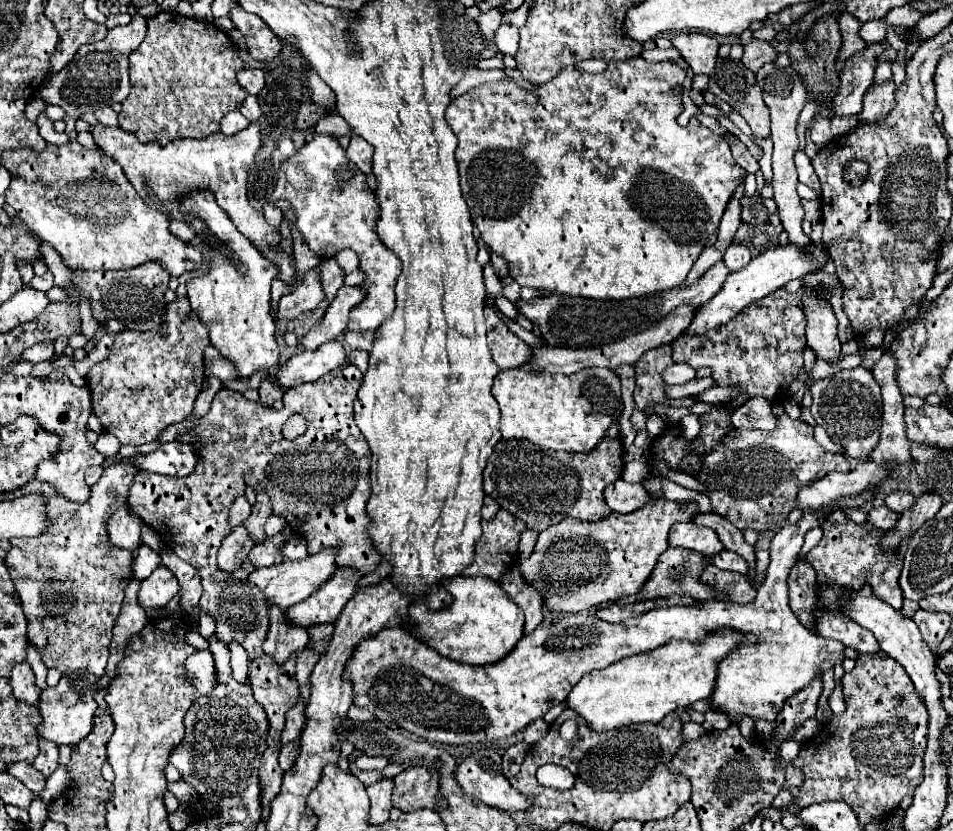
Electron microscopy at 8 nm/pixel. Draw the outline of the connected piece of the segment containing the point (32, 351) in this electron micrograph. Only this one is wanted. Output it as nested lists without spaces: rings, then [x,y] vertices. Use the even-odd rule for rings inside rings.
[[[45,341],[41,345],[33,345],[25,351],[25,355],[21,357],[21,361],[29,361],[29,363],[41,363],[41,361],[47,361],[53,357],[53,343],[51,341]]]

